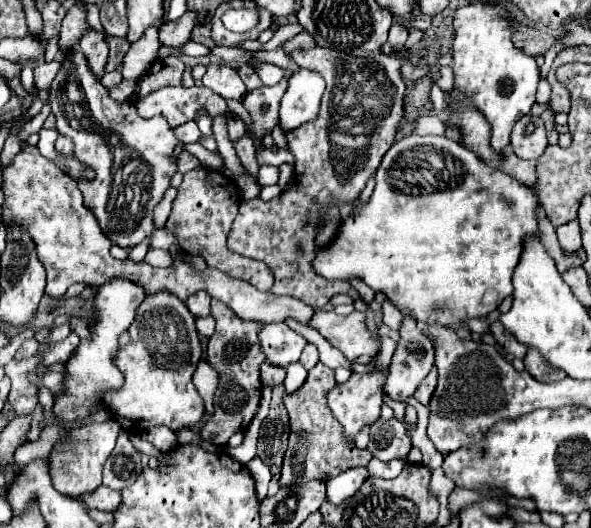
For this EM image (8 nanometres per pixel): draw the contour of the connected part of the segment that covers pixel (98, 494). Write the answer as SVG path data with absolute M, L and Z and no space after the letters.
M99 486L93 492L83 496L83 502L87 508L95 508L95 510L105 510L105 512L113 512L113 508L117 508L117 504L121 502L121 494L117 490L111 490L107 486Z

